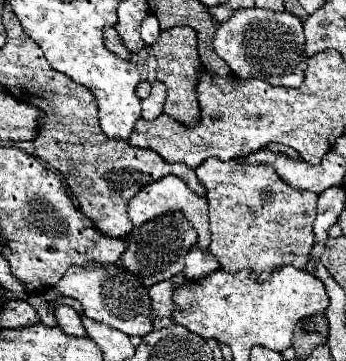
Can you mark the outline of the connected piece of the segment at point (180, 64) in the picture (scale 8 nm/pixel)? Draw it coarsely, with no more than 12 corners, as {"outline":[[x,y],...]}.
{"outline":[[190,26],[162,30],[150,46],[166,84],[164,114],[182,126],[200,120],[204,70]]}

